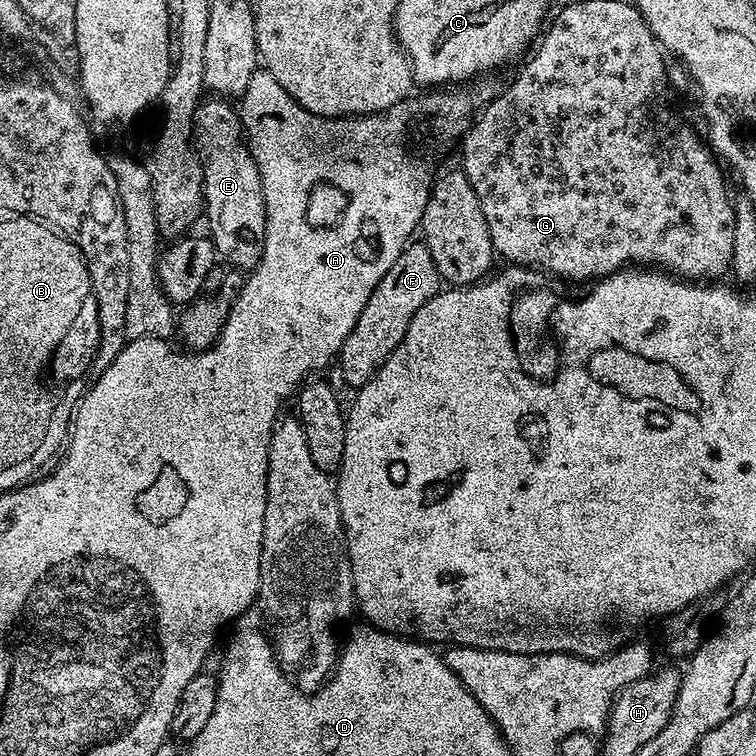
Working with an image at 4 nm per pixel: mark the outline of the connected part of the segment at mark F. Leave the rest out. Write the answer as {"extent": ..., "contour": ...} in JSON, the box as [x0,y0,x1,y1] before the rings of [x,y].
{"extent":[340,242,442,389],"contour":[[[423,242],[409,243],[403,254],[386,270],[382,282],[374,286],[374,294],[370,294],[370,302],[362,306],[362,314],[358,314],[358,322],[354,322],[354,329],[350,337],[346,338],[340,351],[342,374],[345,380],[360,389],[386,362],[394,349],[402,342],[414,314],[430,298],[434,298],[442,291],[442,281],[438,274],[438,266],[434,266],[434,258],[430,258],[430,250]]]}

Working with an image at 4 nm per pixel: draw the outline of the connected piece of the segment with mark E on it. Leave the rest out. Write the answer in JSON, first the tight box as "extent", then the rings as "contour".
{"extent":[192,98,266,270],"contour":[[[208,98],[196,109],[192,120],[192,134],[198,145],[198,155],[204,165],[204,208],[212,245],[221,257],[229,260],[231,267],[237,270],[251,270],[258,266],[264,249],[266,234],[266,202],[262,194],[262,178],[258,174],[258,166],[254,162],[254,154],[248,149],[244,134],[244,124],[240,121],[239,111],[232,108],[227,99]]]}

